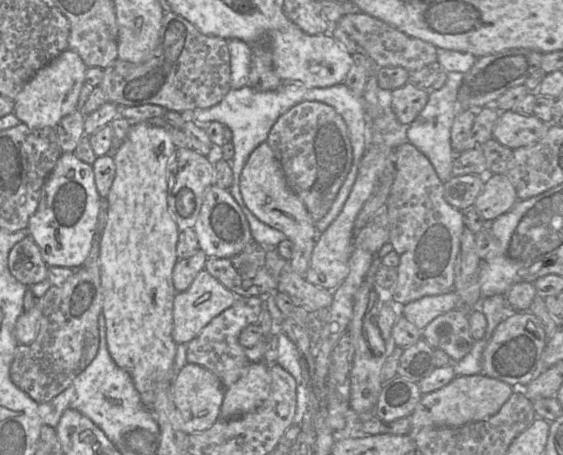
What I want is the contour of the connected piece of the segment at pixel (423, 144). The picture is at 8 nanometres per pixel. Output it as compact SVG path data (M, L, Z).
M447 72L447 82L440 90L429 90L429 99L422 110L423 119L418 126L409 127L406 131L408 142L422 152L433 165L439 179L446 183L452 178L452 168L455 152L451 146L451 127L455 117L460 112L457 93L463 82L465 74L460 72Z

